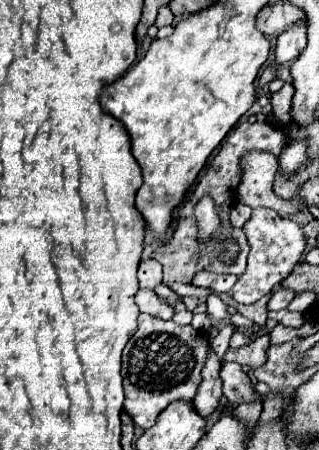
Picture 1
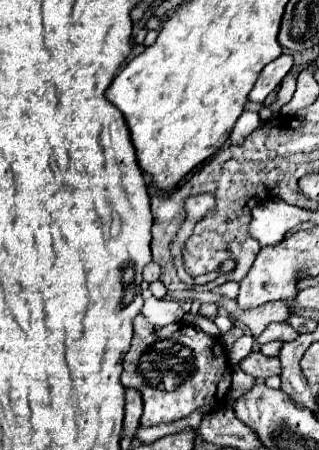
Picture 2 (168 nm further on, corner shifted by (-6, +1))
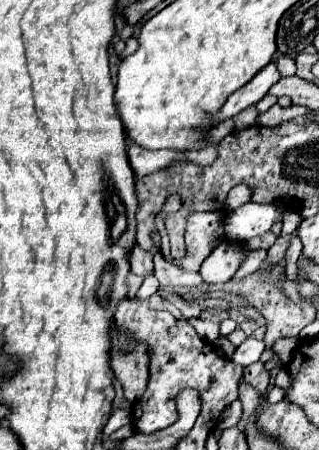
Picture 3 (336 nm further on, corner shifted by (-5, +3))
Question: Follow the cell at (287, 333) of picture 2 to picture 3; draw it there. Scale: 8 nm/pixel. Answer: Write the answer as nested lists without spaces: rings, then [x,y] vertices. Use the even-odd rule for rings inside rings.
[[[283,337],[283,339],[277,339],[275,345],[273,345],[273,353],[277,353],[281,359],[283,359],[283,367],[287,367],[287,361],[291,359],[291,353],[295,351],[295,345],[297,345],[297,337]]]

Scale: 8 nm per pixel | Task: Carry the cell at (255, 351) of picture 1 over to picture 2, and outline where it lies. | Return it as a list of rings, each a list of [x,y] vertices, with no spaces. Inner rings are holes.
[[[260,351],[250,353],[242,361],[242,371],[256,377],[256,379],[266,379],[270,375],[280,375],[280,359],[278,357],[266,357]]]

